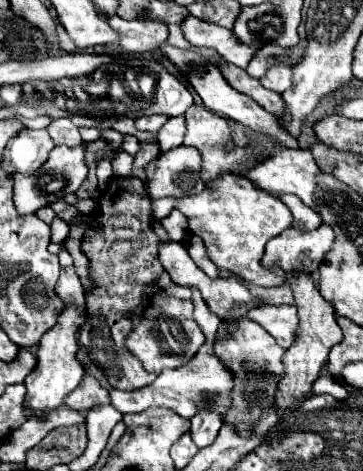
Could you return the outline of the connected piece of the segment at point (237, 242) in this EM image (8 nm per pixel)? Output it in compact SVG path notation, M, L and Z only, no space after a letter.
M225 174L213 180L209 186L205 186L205 190L197 196L185 198L167 196L161 200L153 200L151 220L155 222L165 218L173 208L181 210L187 216L189 230L199 238L203 238L209 258L219 268L227 268L239 274L241 278L265 288L281 286L287 282L287 274L282 269L276 267L273 271L261 264L267 240L291 228L293 222L291 210L277 196L263 192L243 176Z

